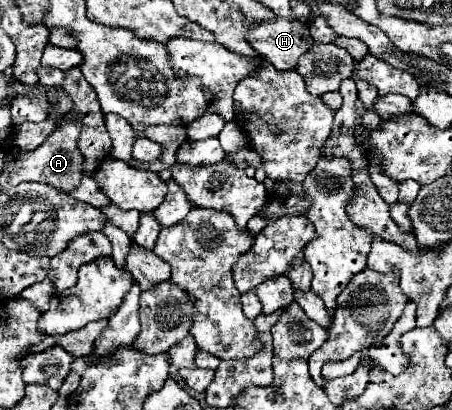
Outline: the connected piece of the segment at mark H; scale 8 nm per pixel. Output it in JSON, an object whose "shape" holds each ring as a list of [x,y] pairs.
{"shape":[[[277,17],[273,23],[261,23],[261,27],[249,31],[249,43],[263,59],[285,71],[297,67],[299,57],[313,45],[313,37],[307,25]]]}

